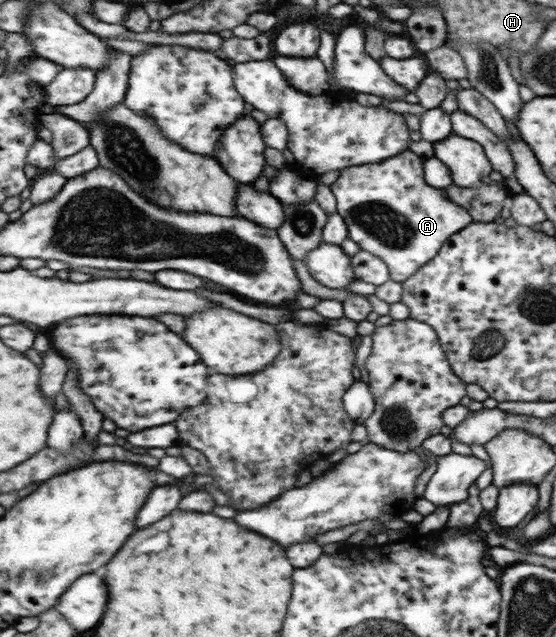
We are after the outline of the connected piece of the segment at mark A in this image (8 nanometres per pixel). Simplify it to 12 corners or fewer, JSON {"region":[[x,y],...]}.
{"region":[[409,149],[330,186],[349,239],[403,283],[472,215]]}

